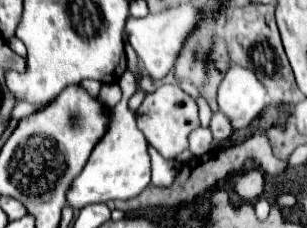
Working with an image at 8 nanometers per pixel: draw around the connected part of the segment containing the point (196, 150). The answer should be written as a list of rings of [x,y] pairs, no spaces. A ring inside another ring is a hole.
[[[200,127],[198,131],[192,131],[190,133],[190,151],[200,157],[204,155],[206,151],[210,151],[210,143],[212,143],[212,131],[210,129],[204,129]]]

